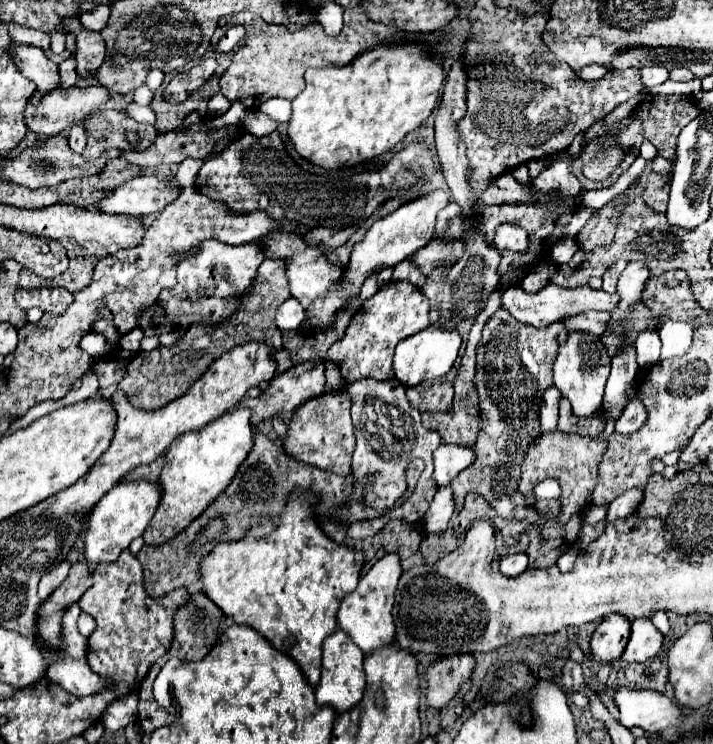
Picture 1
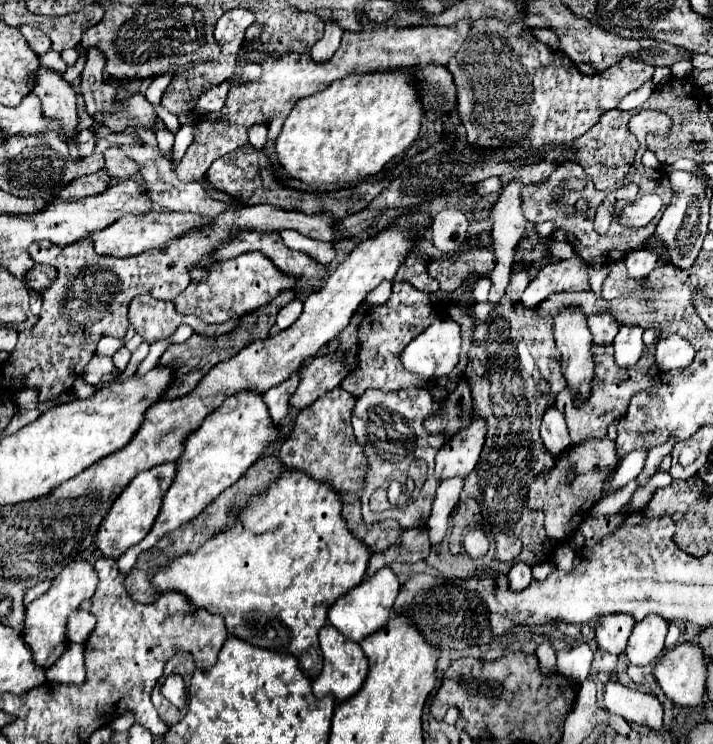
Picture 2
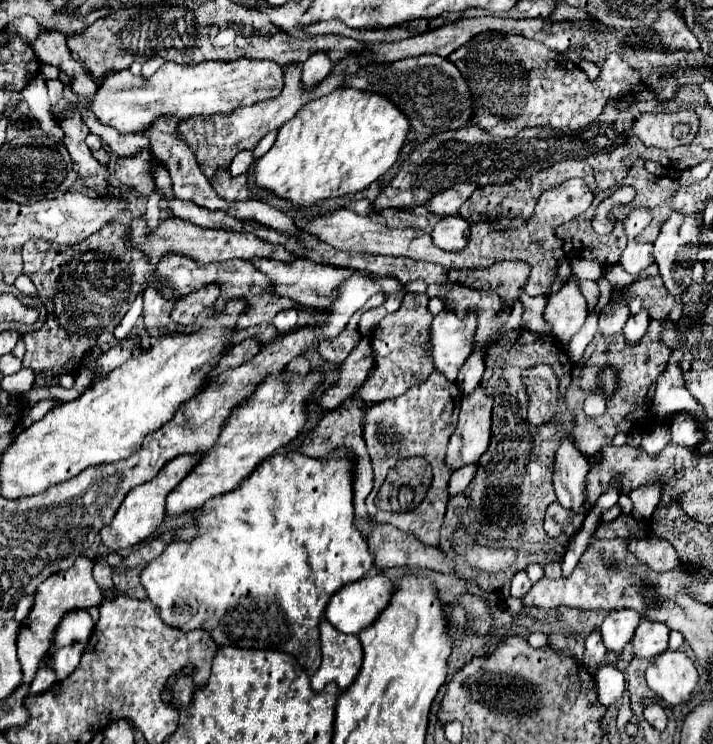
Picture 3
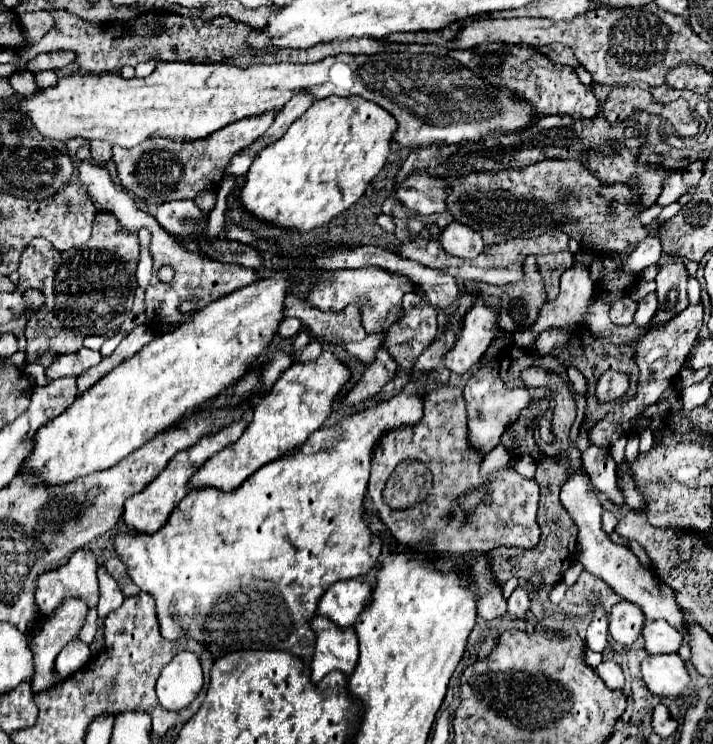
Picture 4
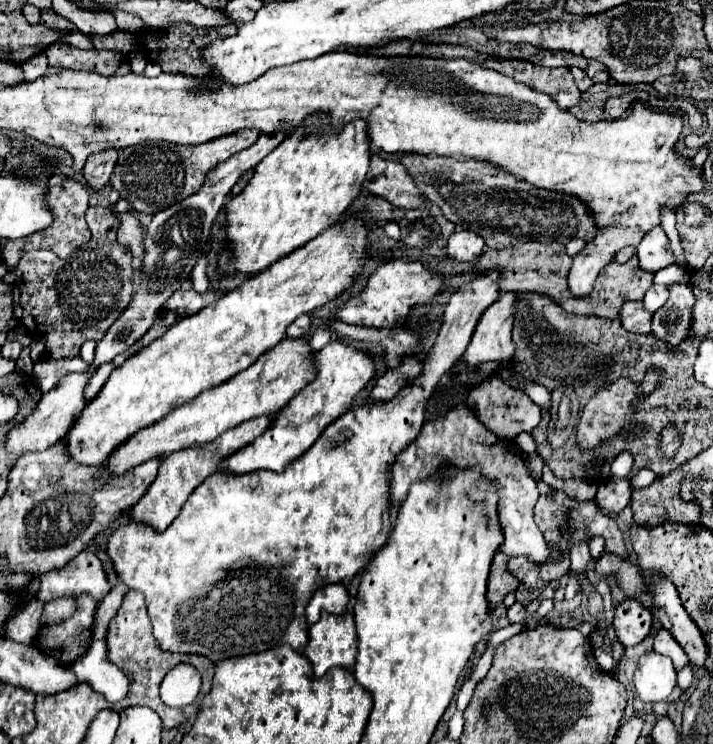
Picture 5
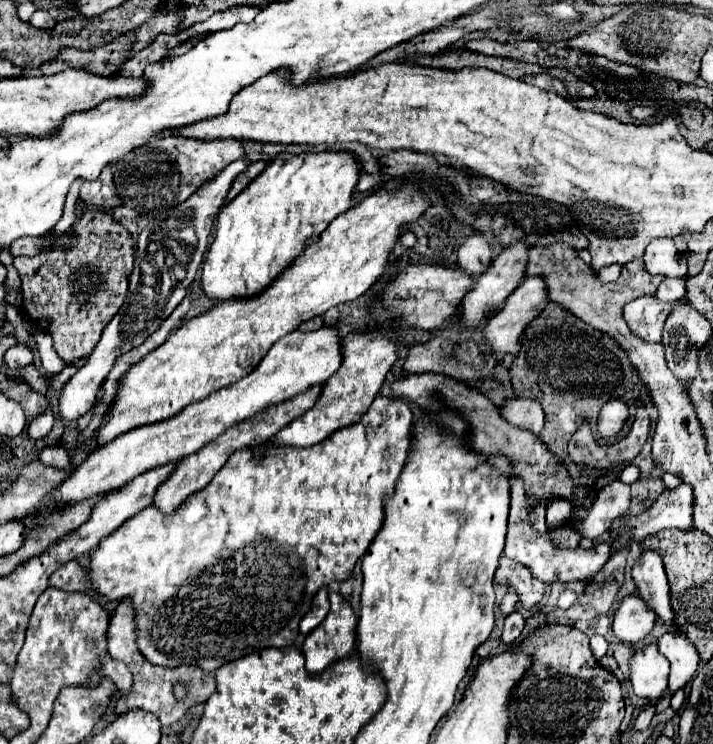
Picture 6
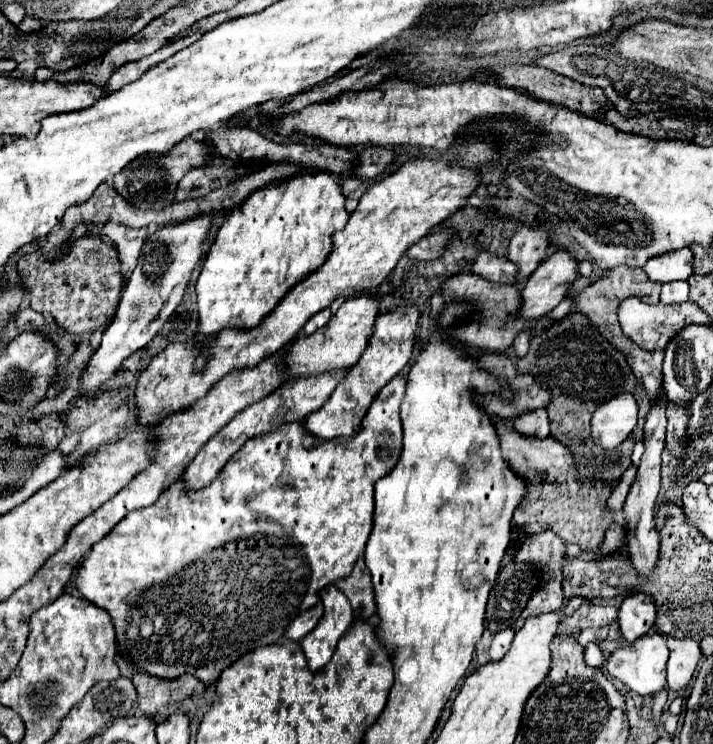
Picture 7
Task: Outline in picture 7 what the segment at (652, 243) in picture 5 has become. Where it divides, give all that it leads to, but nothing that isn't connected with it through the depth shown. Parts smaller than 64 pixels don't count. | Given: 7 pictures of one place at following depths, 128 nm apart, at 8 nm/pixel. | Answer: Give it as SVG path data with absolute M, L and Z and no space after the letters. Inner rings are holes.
M682 248L658 258L648 260L644 266L646 276L652 282L674 282L674 280L688 280L692 276L692 250Z

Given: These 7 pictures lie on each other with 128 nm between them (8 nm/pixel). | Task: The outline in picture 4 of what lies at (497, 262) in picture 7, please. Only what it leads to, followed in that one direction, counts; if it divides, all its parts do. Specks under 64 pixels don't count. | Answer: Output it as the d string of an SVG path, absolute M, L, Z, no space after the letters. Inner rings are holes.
M460 222L448 224L446 230L442 232L440 242L448 254L458 258L476 258L484 248L482 236Z

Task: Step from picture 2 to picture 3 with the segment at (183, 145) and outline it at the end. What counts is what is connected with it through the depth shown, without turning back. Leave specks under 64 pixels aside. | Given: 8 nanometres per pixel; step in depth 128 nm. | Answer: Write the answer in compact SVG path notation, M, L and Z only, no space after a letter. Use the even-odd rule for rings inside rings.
M155 191L154 195L148 200L148 206L146 206L146 212L144 212L148 234L152 234L160 224L160 204L162 204L163 199L161 194L160 191Z

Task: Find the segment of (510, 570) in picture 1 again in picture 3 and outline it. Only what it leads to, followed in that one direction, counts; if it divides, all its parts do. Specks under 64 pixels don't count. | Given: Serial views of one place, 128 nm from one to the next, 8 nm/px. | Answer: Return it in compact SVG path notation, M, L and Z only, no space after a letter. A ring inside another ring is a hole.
M518 572L518 574L512 578L512 590L510 590L510 594L512 594L514 598L524 598L530 588L532 588L532 582L528 580L526 572Z

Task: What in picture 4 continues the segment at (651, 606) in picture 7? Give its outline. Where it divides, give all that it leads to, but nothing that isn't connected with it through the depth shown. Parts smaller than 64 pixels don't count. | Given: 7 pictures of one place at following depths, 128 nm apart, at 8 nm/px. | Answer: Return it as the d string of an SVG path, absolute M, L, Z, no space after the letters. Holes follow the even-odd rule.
M622 600L610 612L610 636L618 644L630 648L642 632L644 620L646 618L636 604L632 604L628 600Z

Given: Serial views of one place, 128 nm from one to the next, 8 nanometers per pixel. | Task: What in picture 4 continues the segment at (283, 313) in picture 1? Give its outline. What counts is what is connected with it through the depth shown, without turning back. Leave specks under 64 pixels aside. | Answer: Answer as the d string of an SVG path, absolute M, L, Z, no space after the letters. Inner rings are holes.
M284 318L284 320L282 320L282 324L280 324L278 334L280 334L280 336L284 336L284 338L294 336L294 334L298 334L300 326L302 326L302 322L300 322L298 318Z

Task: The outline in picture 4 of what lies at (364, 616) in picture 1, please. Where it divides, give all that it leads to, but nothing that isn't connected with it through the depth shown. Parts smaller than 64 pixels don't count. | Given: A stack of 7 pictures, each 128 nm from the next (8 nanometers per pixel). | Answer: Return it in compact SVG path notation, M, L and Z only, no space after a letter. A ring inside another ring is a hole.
M356 580L336 582L320 598L316 614L332 618L340 626L352 626L362 608L366 606L370 592L372 584L368 582L356 582Z

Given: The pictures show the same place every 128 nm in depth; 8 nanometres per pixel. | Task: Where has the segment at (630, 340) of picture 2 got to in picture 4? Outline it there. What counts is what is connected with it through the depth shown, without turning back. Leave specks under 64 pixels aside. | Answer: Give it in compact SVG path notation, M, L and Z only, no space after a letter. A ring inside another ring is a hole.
M650 292L650 294L644 296L642 302L638 304L638 312L636 312L636 316L634 316L634 324L638 324L638 326L648 324L648 320L654 316L656 310L658 310L658 298L656 298L656 292Z

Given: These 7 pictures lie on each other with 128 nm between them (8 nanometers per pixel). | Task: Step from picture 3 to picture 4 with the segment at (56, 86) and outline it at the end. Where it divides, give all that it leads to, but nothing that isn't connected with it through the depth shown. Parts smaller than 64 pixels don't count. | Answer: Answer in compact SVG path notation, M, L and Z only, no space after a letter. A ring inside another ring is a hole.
M40 70L34 74L34 80L36 80L38 88L50 88L58 82L58 76L54 70Z

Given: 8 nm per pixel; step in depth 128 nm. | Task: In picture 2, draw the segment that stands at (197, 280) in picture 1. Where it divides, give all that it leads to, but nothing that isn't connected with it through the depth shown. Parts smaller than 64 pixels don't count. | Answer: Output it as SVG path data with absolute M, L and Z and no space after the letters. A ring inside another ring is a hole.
M260 252L240 254L238 258L216 262L208 268L206 282L192 282L188 288L174 300L176 312L194 314L208 324L222 324L232 318L240 318L254 308L268 304L274 296L284 290L296 290L298 278L278 272L278 268Z

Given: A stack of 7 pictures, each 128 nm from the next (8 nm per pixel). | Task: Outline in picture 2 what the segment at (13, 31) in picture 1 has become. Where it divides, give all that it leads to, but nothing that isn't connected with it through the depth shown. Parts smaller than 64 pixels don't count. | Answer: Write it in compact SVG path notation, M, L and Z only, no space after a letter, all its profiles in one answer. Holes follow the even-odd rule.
M22 26L22 34L26 36L26 40L28 40L30 48L32 48L38 56L42 56L44 52L48 52L48 50L50 50L50 40L48 40L48 36L46 36L44 32L40 32L40 28Z

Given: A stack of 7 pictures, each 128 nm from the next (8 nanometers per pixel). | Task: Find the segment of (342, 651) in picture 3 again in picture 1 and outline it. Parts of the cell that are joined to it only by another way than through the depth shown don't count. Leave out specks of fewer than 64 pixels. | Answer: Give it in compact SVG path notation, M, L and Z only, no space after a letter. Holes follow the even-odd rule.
M336 630L330 634L324 644L324 658L322 658L322 678L316 686L316 704L318 706L332 706L336 712L346 712L354 708L364 696L366 688L366 674L364 674L364 652L348 640L348 636L342 630Z

